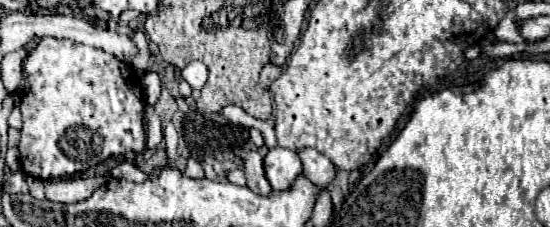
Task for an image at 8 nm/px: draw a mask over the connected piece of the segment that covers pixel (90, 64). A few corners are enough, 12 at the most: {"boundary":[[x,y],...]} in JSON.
{"boundary":[[40,38],[20,102],[24,172],[142,152],[140,76]]}

